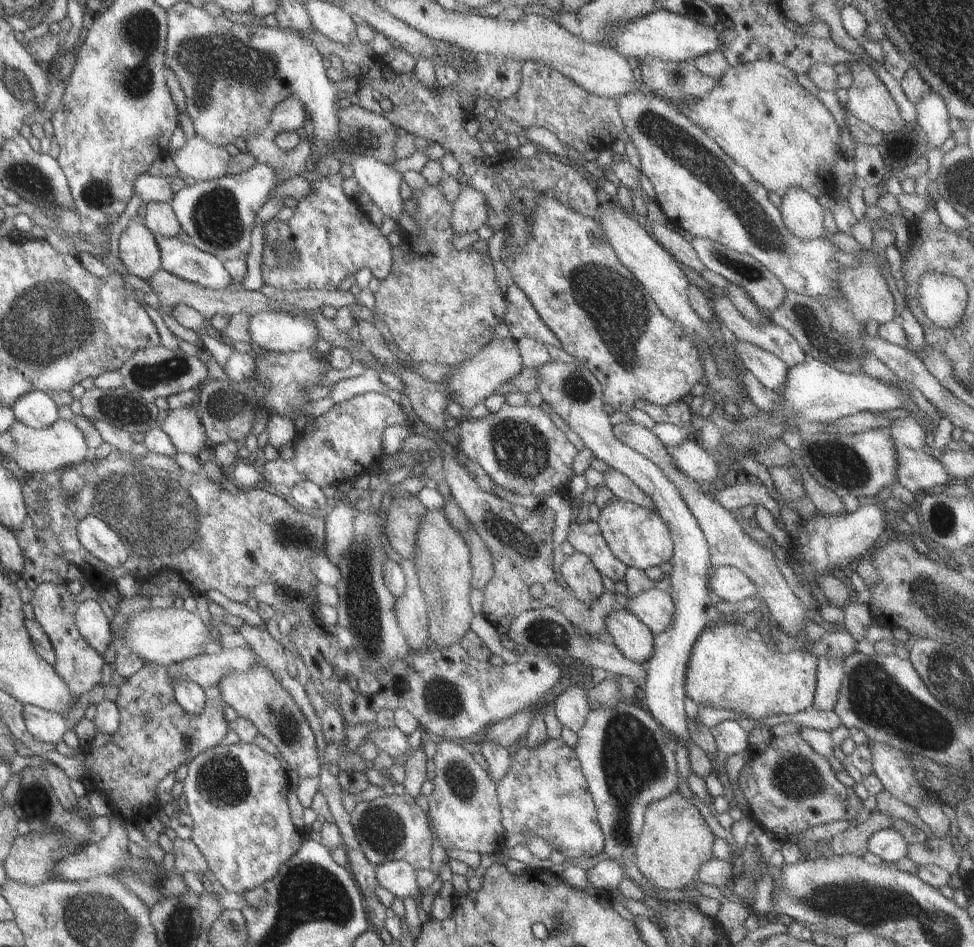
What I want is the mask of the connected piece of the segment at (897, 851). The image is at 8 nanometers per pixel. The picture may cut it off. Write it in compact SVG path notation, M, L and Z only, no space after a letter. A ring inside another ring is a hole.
M892 827L881 828L867 838L867 850L886 864L899 862L907 854L907 842Z

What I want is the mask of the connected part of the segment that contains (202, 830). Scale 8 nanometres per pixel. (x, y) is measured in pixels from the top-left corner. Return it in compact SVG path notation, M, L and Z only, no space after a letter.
M253 742L216 744L196 754L186 762L187 772L181 784L185 813L191 816L193 826L190 841L205 859L207 873L213 876L226 892L243 894L257 888L277 874L277 868L289 860L303 844L303 833L295 828L287 808L287 792L291 786L288 771L279 764L279 758L259 749Z

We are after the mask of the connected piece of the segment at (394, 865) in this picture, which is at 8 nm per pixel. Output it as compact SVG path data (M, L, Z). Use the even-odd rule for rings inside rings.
M386 860L375 865L375 880L377 885L391 892L394 897L415 899L421 892L415 884L415 870L403 860Z

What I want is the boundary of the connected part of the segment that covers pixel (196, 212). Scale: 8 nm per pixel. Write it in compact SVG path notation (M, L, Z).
M256 160L245 172L185 185L173 195L169 203L179 228L186 232L188 242L195 248L219 260L245 262L255 214L265 202L267 193L275 186L275 180L277 172L269 164Z

